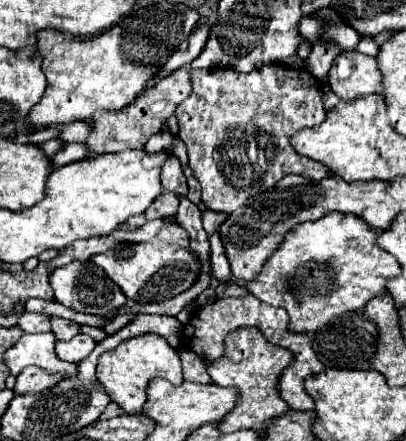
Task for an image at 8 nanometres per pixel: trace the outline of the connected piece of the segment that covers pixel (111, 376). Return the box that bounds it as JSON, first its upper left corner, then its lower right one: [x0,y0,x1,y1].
[96,334,184,414]

